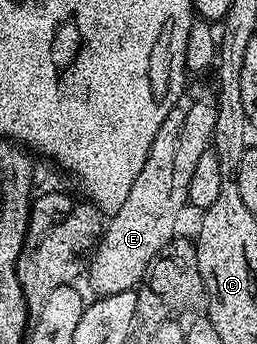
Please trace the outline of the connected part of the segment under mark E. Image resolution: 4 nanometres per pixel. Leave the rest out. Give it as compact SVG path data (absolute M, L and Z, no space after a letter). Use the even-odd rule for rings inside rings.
M189 85L176 101L176 106L170 108L166 120L162 120L162 128L158 128L158 136L154 136L154 144L150 144L150 152L146 156L146 164L142 164L142 172L138 172L138 180L134 180L134 185L124 191L123 200L111 211L112 219L107 219L104 232L94 247L86 278L88 274L97 295L136 290L143 283L144 275L148 273L148 266L154 260L154 256L158 256L158 252L166 248L171 238L177 237L176 221L180 218L180 209L185 209L188 201L190 176L202 157L202 152L210 148L215 119L216 91L211 85Z

